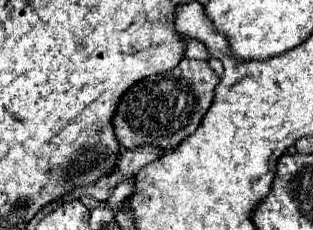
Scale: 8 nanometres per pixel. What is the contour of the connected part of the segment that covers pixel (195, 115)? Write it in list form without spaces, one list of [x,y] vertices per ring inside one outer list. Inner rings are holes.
[[[183,57],[181,63],[163,73],[137,81],[129,87],[113,115],[113,129],[119,145],[133,149],[143,143],[155,143],[163,149],[177,147],[201,125],[203,115],[213,103],[213,91],[219,77],[209,69],[207,61],[193,61]]]

